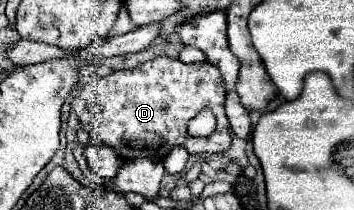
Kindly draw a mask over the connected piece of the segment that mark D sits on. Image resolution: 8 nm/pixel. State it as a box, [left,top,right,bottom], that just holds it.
[73,57,231,159]

